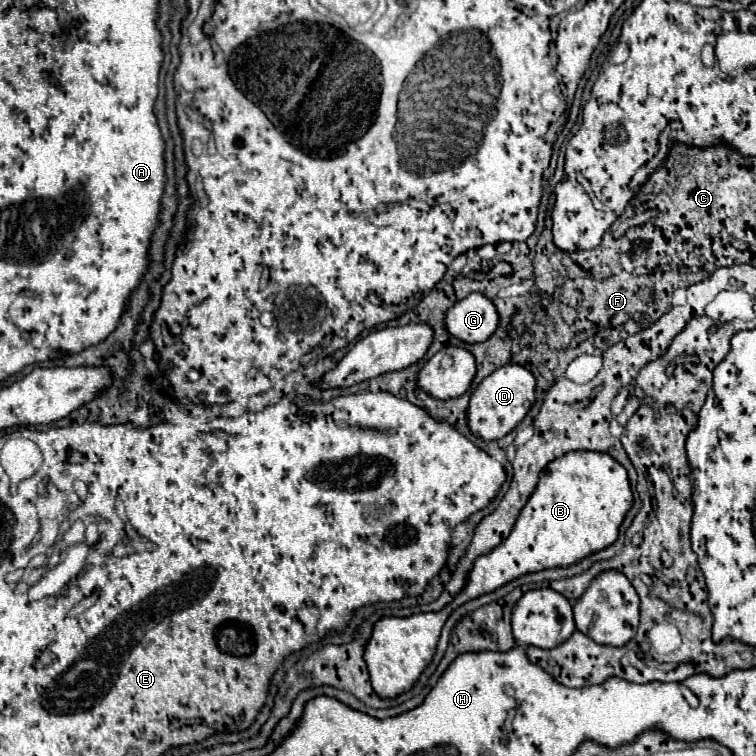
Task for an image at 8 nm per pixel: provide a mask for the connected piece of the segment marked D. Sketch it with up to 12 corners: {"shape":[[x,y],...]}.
{"shape":[[496,369],[474,389],[470,433],[502,439],[532,407],[532,373]]}

